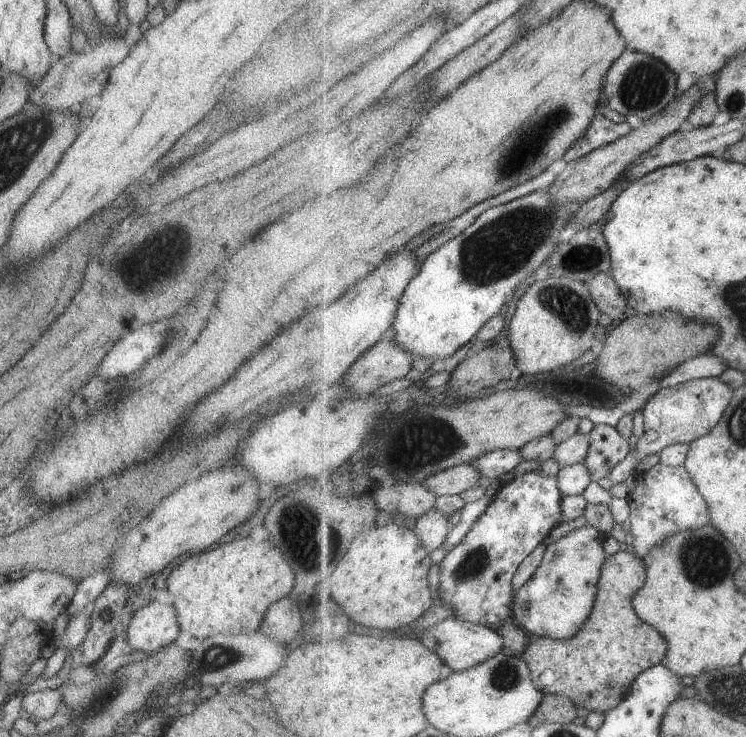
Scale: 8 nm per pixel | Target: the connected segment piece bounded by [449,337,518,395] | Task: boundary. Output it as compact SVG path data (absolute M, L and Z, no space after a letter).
M507 337L498 343L461 362L451 373L449 394L473 394L487 386L495 386L501 380L511 378L517 365L517 356Z

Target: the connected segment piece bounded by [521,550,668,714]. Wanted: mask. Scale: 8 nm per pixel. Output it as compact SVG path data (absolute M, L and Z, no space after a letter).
M622 550L608 556L607 561L603 564L601 579L598 583L598 598L595 600L594 610L587 620L587 626L583 626L583 630L571 640L530 637L528 648L521 657L530 667L535 686L544 695L564 695L573 699L579 707L585 704L589 711L606 714L609 710L615 709L615 706L619 706L619 702L622 702L623 698L627 696L627 692L631 690L631 684L635 678L639 677L639 674L664 663L668 654L668 646L665 646L666 639L663 638L659 630L645 624L634 608L635 594L643 589L643 584L646 581L646 563L635 553Z

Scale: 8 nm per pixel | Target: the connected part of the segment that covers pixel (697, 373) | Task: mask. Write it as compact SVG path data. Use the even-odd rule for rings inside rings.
M711 354L700 355L687 360L683 365L675 368L671 374L660 381L662 387L677 386L689 380L706 377L721 377L721 374L728 370L723 358Z

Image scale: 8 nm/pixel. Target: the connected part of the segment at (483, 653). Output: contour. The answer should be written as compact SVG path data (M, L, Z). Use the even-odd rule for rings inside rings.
M456 617L437 622L435 626L427 628L421 634L420 640L434 651L454 672L462 672L502 653L505 640L503 640L498 629L486 625L473 624L465 620L459 620Z

